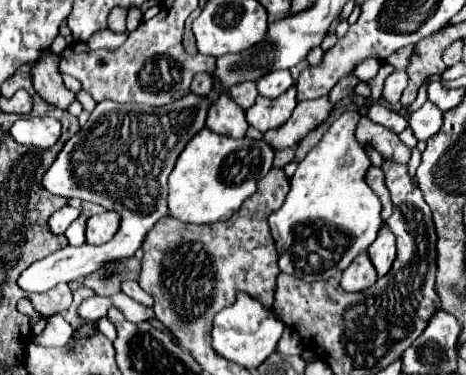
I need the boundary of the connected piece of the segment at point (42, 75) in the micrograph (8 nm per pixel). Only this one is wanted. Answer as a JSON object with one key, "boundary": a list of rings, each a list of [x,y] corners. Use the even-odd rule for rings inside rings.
{"boundary":[[[48,52],[40,62],[34,64],[32,68],[32,80],[34,80],[34,90],[52,106],[66,110],[74,102],[74,92],[70,92],[62,76],[58,72],[58,56]]]}

